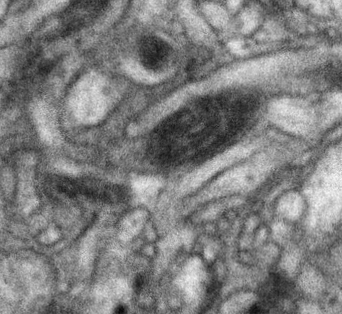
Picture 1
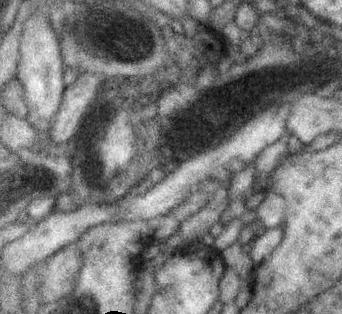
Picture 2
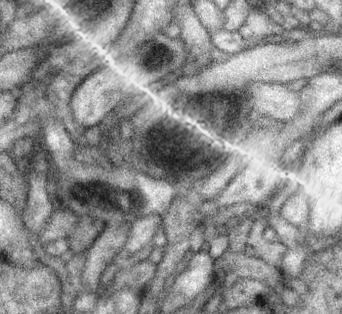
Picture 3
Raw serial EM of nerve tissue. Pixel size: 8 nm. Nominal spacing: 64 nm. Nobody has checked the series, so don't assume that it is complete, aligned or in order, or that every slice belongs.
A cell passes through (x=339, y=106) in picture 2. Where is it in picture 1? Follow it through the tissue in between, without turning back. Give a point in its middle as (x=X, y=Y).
(x=296, y=117)

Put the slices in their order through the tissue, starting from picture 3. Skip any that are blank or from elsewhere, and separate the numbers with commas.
3, 1, 2

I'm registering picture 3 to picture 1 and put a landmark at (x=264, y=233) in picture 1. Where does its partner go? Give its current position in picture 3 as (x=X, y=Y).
(x=270, y=234)

